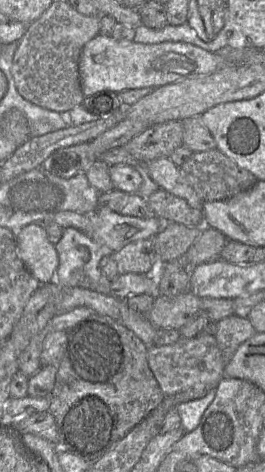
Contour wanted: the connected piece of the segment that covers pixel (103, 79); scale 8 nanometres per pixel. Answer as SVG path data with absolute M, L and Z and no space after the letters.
M99 34L84 45L79 73L83 94L89 97L100 91L121 93L136 88L156 89L191 77L212 74L227 65L222 55L185 42L144 44Z

